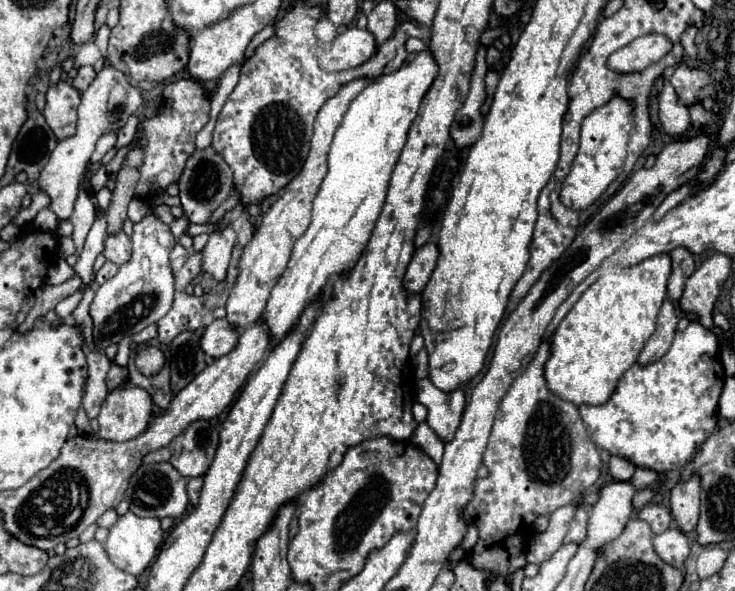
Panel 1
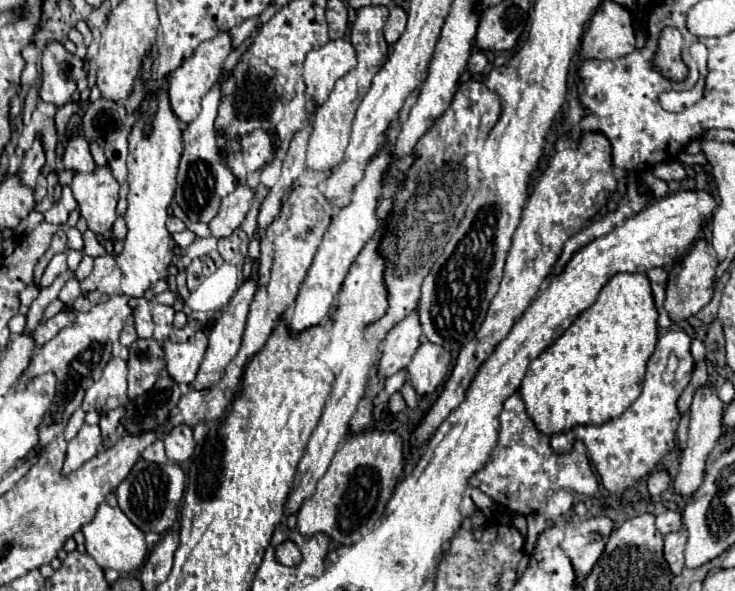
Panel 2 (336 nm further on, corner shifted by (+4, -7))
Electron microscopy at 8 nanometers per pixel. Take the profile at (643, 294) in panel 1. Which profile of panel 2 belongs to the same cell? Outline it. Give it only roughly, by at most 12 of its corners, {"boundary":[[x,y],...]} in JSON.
{"boundary":[[646,273],[610,279],[520,385],[546,435],[620,417],[658,341]]}

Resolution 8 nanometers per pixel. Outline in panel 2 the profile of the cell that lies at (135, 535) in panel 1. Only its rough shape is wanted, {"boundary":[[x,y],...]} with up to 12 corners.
{"boundary":[[102,503],[82,527],[102,569],[134,573],[148,553],[144,533]]}

